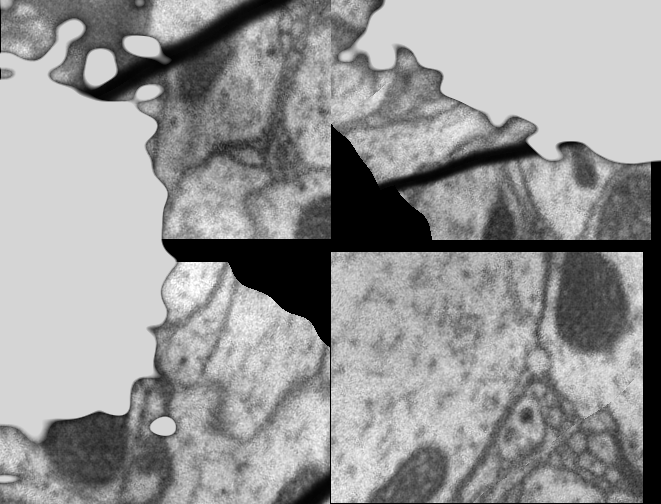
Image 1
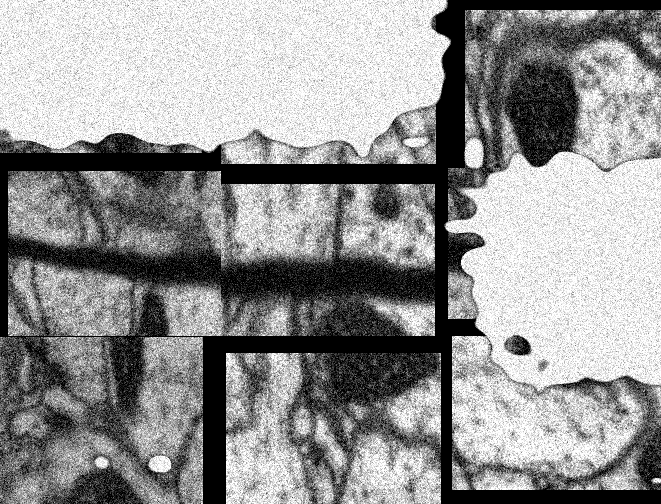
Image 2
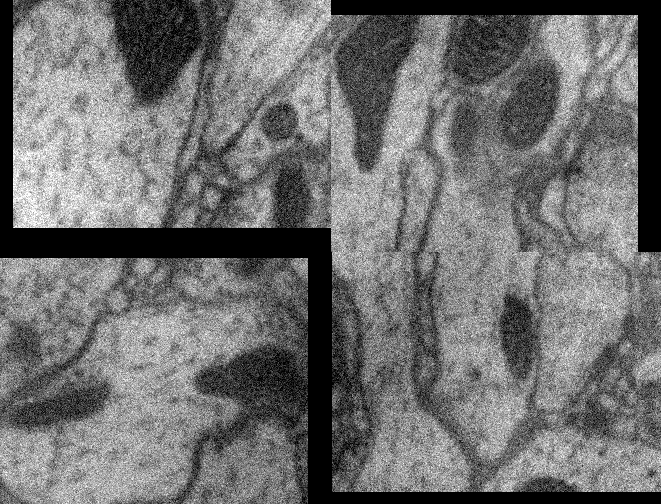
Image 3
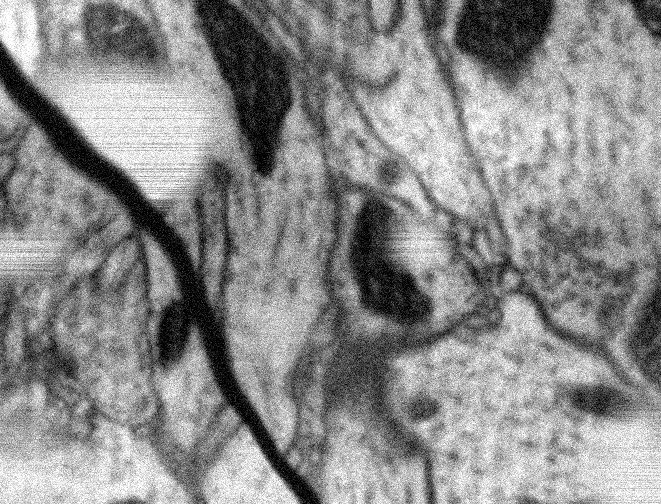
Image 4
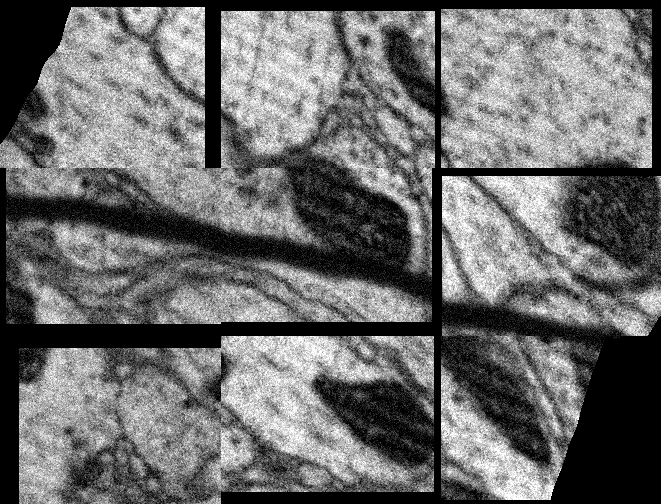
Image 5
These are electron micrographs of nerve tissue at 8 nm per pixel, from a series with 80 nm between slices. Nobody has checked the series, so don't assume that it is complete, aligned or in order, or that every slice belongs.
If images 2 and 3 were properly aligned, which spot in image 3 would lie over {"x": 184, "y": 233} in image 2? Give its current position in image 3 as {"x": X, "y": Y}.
{"x": 459, "y": 206}

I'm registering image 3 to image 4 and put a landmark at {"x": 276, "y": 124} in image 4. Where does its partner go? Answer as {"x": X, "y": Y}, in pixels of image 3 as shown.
{"x": 356, "y": 112}

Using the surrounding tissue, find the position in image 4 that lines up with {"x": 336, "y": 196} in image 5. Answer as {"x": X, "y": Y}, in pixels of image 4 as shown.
{"x": 394, "y": 283}

